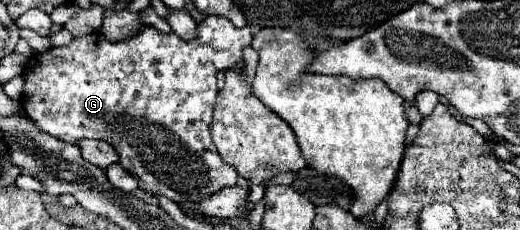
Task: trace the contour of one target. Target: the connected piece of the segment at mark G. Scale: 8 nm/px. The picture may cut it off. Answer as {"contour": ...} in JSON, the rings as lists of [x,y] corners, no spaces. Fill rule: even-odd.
{"contour":[[[206,16],[202,22],[198,22],[196,24],[196,38],[192,38],[192,40],[184,40],[174,32],[162,34],[154,26],[142,26],[138,30],[138,34],[134,34],[132,38],[120,40],[120,42],[110,42],[102,34],[94,32],[94,34],[88,34],[88,36],[82,36],[82,38],[74,38],[68,46],[54,46],[50,50],[42,52],[42,54],[32,54],[32,58],[26,64],[26,76],[24,76],[26,86],[24,86],[22,106],[24,106],[24,112],[40,126],[40,130],[52,134],[54,138],[60,138],[62,142],[76,144],[80,138],[94,138],[94,140],[110,142],[116,148],[118,156],[120,156],[120,164],[138,180],[138,186],[144,192],[166,196],[176,204],[186,202],[186,200],[200,202],[200,198],[208,198],[208,194],[212,194],[212,190],[210,190],[212,186],[214,186],[214,192],[216,192],[216,190],[222,190],[226,186],[236,186],[238,184],[236,170],[232,170],[232,166],[228,166],[220,158],[220,154],[218,154],[218,150],[216,150],[216,146],[210,138],[210,122],[212,122],[212,110],[214,110],[214,100],[216,100],[216,92],[218,92],[216,74],[232,70],[234,66],[240,66],[242,50],[246,46],[250,46],[250,40],[252,40],[252,30],[248,26],[246,28],[236,28],[232,22],[228,22],[226,18],[220,18],[220,16]]]}

